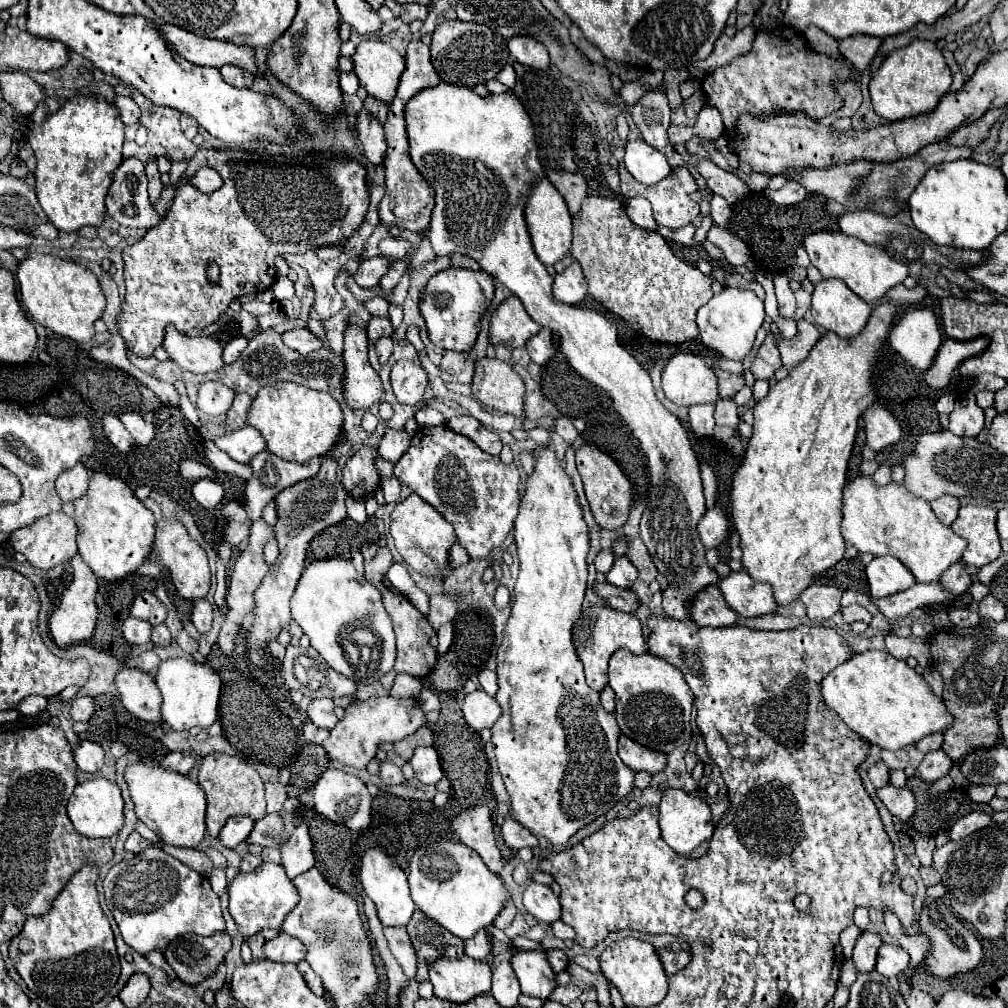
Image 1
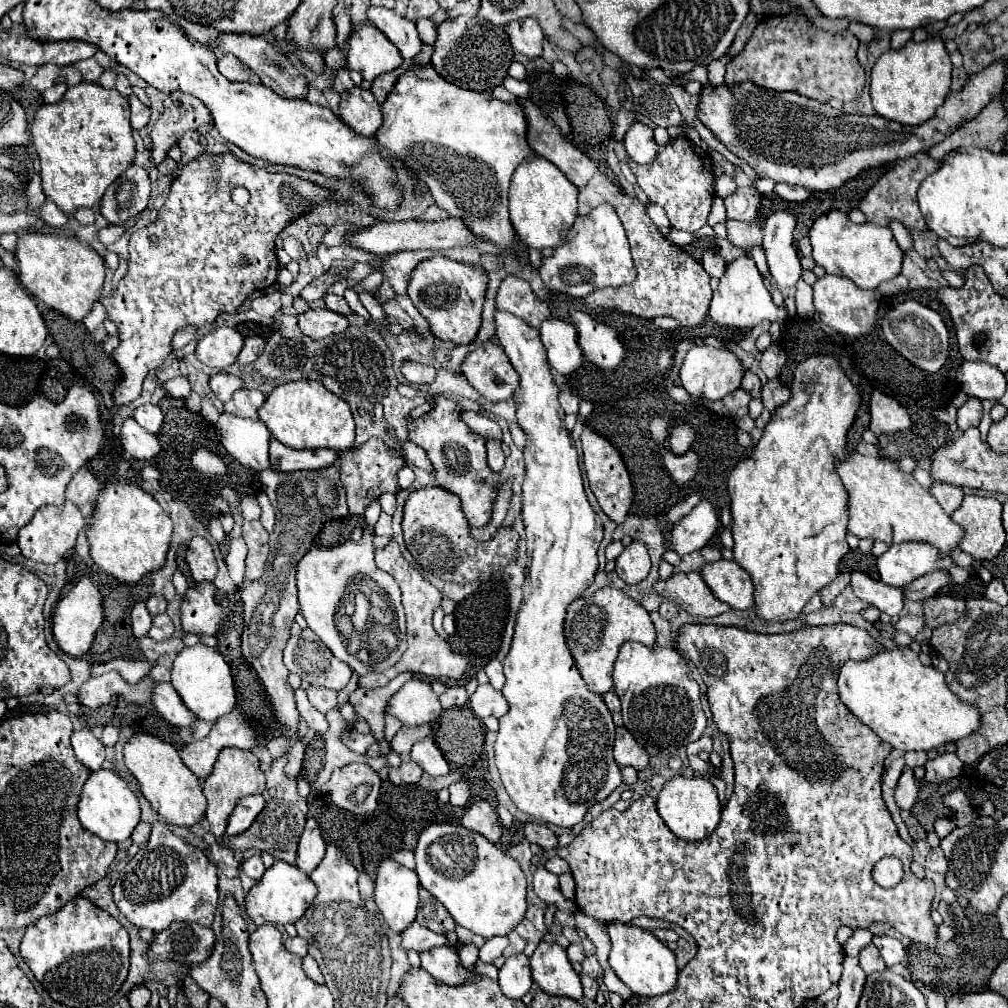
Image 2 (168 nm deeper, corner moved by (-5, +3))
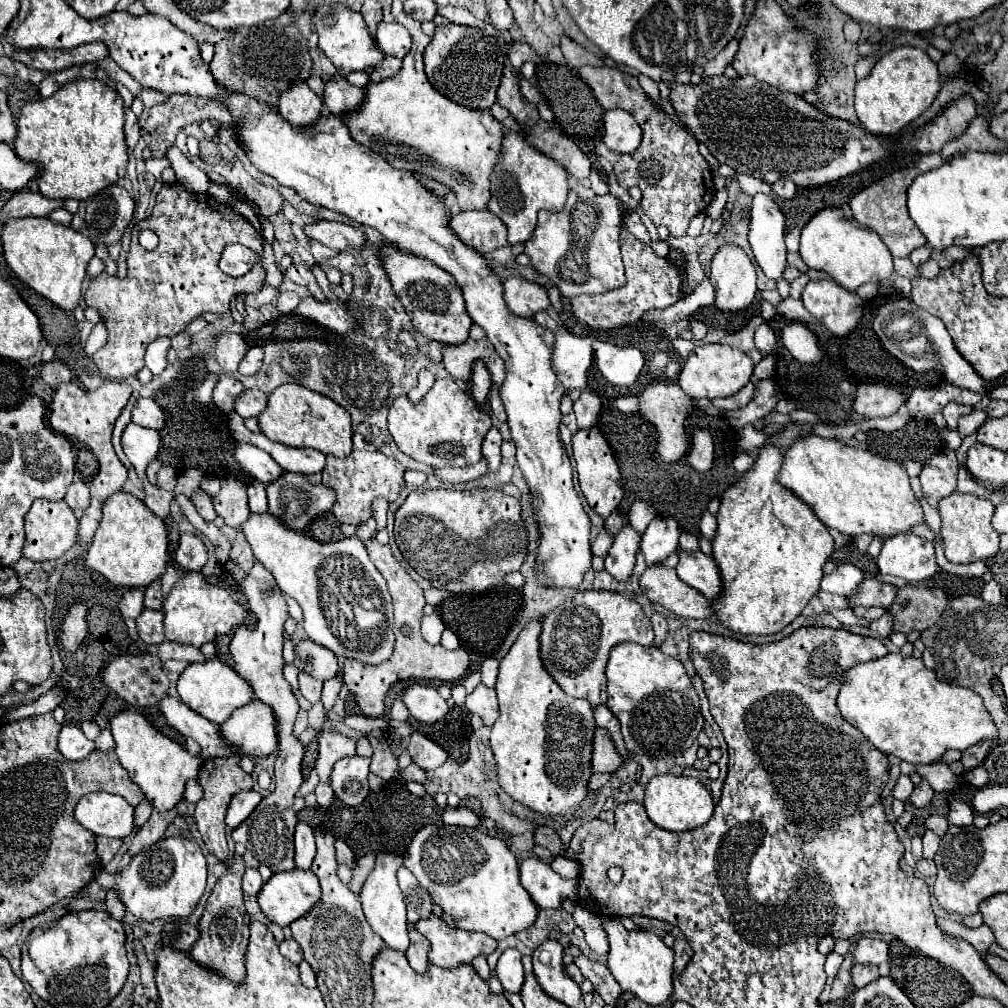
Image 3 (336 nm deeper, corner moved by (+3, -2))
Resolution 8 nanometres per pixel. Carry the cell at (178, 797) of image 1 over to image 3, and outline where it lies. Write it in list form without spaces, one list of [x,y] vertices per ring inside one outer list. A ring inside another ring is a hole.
[[[133,710],[119,712],[111,720],[111,732],[115,738],[115,754],[121,762],[121,766],[129,772],[129,778],[141,788],[147,802],[157,812],[169,812],[173,810],[185,794],[185,782],[189,778],[197,778],[201,768],[201,758],[195,758],[189,754],[181,744],[165,738],[159,734],[141,714]]]

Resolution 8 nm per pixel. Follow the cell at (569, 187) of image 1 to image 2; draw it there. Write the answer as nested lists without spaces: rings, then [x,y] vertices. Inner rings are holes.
[[[521,99],[521,105],[523,105],[523,111],[525,111],[525,119],[527,119],[527,141],[529,141],[531,149],[535,153],[539,153],[541,157],[549,159],[551,163],[555,163],[567,175],[567,179],[573,179],[573,185],[577,185],[579,189],[585,187],[587,181],[595,175],[597,165],[583,151],[579,151],[569,139],[565,139],[561,135],[559,127],[549,117],[545,117],[535,103],[531,103],[529,99]]]

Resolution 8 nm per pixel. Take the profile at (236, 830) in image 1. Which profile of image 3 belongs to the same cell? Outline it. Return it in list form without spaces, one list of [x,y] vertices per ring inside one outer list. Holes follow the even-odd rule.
[[[255,790],[235,794],[229,808],[227,808],[227,816],[225,816],[227,828],[237,828],[255,810],[255,806],[259,802],[261,802],[261,794]]]

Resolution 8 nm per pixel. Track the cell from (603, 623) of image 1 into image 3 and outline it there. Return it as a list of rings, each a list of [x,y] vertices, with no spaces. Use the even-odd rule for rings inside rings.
[[[577,592],[545,616],[541,632],[541,658],[545,668],[571,698],[585,698],[595,708],[607,700],[605,666],[611,648],[621,642],[635,642],[641,646],[653,644],[651,620],[645,616],[641,606],[619,592]]]

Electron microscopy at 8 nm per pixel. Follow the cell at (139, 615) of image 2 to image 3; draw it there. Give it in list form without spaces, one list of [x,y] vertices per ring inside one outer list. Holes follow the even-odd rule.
[[[129,590],[119,602],[119,610],[121,610],[123,618],[135,620],[143,610],[143,592],[141,590]]]

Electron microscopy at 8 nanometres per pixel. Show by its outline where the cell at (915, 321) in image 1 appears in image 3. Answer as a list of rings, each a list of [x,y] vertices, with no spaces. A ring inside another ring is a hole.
[[[901,298],[895,302],[889,302],[885,306],[879,308],[877,316],[873,318],[873,330],[879,336],[879,340],[883,342],[885,350],[889,354],[893,354],[899,362],[903,362],[905,366],[909,366],[915,372],[927,372],[927,370],[937,370],[943,372],[945,378],[949,380],[949,384],[971,390],[971,392],[979,392],[989,396],[993,386],[987,386],[989,382],[983,380],[971,364],[967,364],[967,360],[955,350],[953,340],[945,328],[945,324],[929,314],[927,310],[921,310],[915,302]]]

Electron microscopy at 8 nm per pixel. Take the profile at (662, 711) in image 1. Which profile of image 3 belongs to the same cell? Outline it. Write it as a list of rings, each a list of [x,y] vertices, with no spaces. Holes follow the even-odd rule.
[[[635,642],[617,644],[611,650],[611,656],[607,662],[607,694],[609,694],[607,706],[619,718],[623,740],[631,754],[645,754],[651,758],[679,756],[697,740],[697,734],[703,728],[699,698],[683,664],[677,658],[663,654],[657,646],[645,648]]]

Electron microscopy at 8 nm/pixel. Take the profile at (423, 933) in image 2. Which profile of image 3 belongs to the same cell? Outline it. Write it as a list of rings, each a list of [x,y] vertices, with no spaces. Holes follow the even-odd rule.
[[[435,914],[421,918],[415,930],[431,942],[429,958],[433,964],[443,968],[453,968],[463,962],[471,962],[479,954],[491,954],[497,942],[481,932],[465,932],[459,928],[449,928]]]

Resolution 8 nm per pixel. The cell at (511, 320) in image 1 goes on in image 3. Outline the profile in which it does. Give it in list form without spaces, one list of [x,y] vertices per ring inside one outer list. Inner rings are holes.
[[[507,278],[503,282],[503,288],[505,304],[517,316],[531,318],[549,306],[547,292],[541,284],[527,282],[525,278]]]

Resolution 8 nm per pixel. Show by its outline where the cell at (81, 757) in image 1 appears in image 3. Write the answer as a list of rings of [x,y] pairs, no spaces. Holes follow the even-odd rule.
[[[63,726],[59,734],[59,750],[71,762],[85,760],[93,750],[93,742],[81,734],[75,734],[75,726]]]

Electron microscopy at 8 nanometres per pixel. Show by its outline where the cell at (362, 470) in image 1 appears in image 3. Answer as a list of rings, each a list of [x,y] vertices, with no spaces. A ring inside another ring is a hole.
[[[353,434],[353,452],[347,458],[333,458],[327,456],[327,464],[323,470],[323,484],[335,488],[337,502],[333,506],[333,514],[339,522],[345,524],[363,524],[371,518],[371,502],[377,496],[387,498],[389,502],[395,502],[401,494],[405,482],[403,482],[405,468],[393,460],[375,450],[375,446],[367,444],[361,434]]]

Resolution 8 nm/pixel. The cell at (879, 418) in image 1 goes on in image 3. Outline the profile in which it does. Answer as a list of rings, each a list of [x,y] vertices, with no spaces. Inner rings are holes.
[[[861,384],[855,396],[855,412],[865,418],[893,416],[905,401],[906,395],[898,388],[883,384]]]

